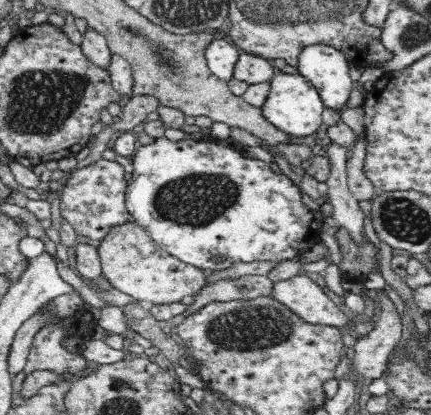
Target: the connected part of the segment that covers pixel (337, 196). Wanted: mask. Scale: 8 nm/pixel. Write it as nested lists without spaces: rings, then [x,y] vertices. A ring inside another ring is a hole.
[[[331,142],[325,151],[330,168],[330,175],[325,182],[333,211],[329,216],[320,216],[323,222],[321,229],[333,230],[336,227],[344,227],[356,242],[362,244],[365,241],[362,234],[364,213],[360,210],[359,201],[352,195],[347,184],[347,159],[350,150]]]

